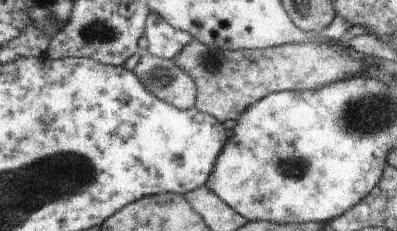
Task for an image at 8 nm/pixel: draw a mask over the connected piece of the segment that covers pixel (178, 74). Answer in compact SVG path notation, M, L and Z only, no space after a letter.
M143 55L132 71L154 97L180 109L194 106L196 84L174 59Z

